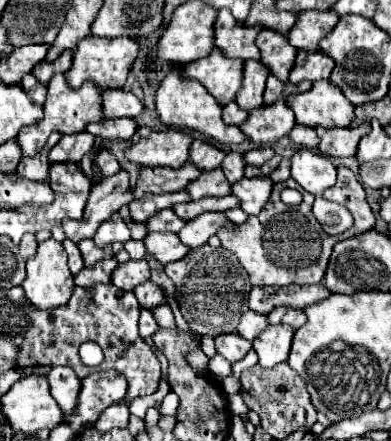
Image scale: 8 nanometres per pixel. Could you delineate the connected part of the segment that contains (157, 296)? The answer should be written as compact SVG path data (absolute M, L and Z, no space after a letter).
M151 280L135 286L135 288L133 288L133 294L137 296L141 308L147 308L147 310L153 310L153 308L157 308L159 304L165 304L165 302L167 302L165 294L163 294L163 292L159 290L159 286L153 284Z

